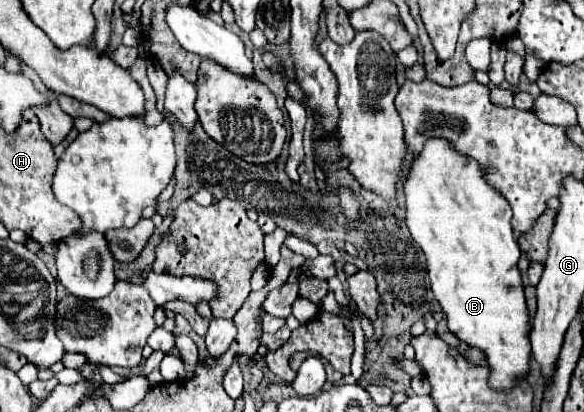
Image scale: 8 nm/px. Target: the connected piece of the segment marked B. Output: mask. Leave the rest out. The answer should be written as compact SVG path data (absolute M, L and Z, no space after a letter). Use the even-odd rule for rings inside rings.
M430 138L422 152L412 160L404 182L406 194L406 226L414 244L424 252L434 298L440 302L448 328L466 344L478 346L486 352L490 374L490 386L496 390L512 388L518 378L528 372L530 356L530 318L524 300L522 278L518 272L520 248L514 240L510 218L512 208L504 196L486 180L488 172L468 156L462 156L448 140Z

